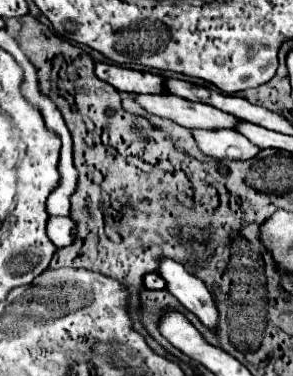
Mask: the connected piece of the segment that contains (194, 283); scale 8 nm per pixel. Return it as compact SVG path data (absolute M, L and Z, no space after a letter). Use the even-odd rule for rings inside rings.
M171 259L159 261L159 275L167 281L167 291L175 295L185 309L197 315L209 331L217 331L219 311L215 309L215 299L201 279L187 273L183 265Z

